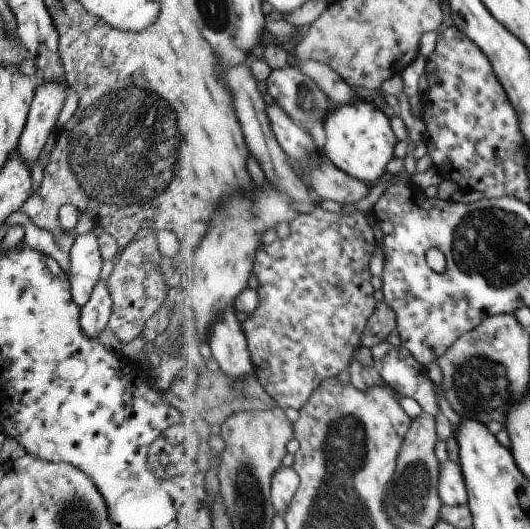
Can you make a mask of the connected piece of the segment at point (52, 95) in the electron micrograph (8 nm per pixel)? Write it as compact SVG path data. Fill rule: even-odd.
M65 80L44 82L36 86L16 148L20 160L28 166L28 170L31 170L48 135L54 132L58 114L66 100L66 93L70 91Z

